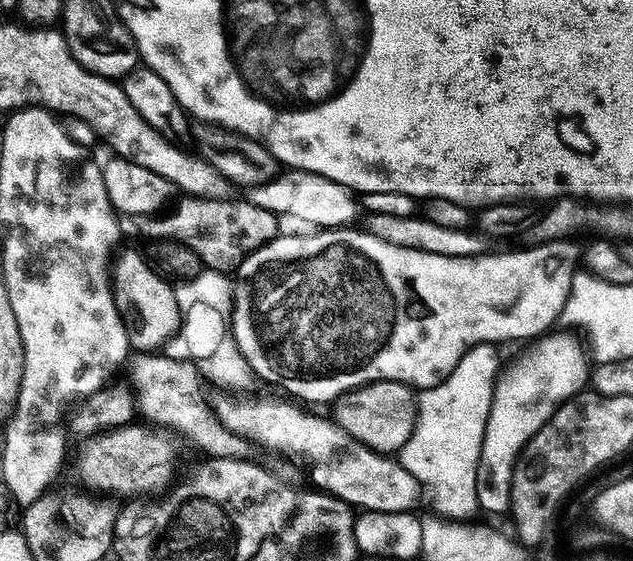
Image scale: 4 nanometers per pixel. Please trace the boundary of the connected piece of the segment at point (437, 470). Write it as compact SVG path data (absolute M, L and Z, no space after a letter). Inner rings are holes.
M483 344L473 346L442 382L426 386L417 394L417 423L407 444L399 452L399 464L418 484L429 489L433 506L437 509L434 511L448 520L469 520L479 510L477 472L481 466L481 437L487 428L493 389L497 387L496 379L491 376L497 367L485 361L488 350ZM437 430L441 430L445 438L433 438Z

